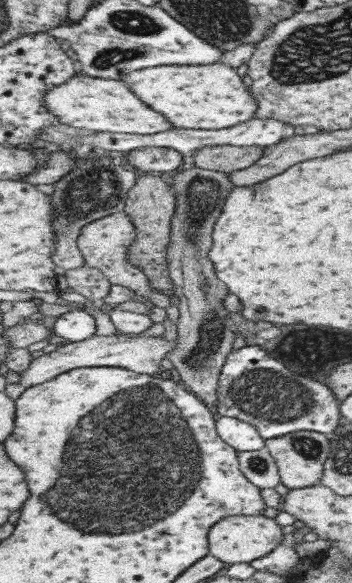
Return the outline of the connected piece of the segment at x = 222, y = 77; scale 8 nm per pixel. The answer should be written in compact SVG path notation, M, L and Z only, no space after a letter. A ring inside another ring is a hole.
M227 61L209 65L160 65L156 68L140 69L137 72L129 73L123 81L132 87L137 97L141 98L147 105L172 122L175 128L181 129L225 129L252 120L260 109L259 101L256 100L252 89L247 87L241 79L241 69L229 67Z

